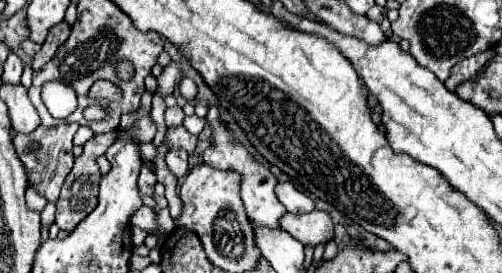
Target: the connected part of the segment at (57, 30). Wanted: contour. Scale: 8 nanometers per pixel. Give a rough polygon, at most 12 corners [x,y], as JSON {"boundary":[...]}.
{"boundary":[[64,21],[54,25],[34,57],[32,69],[54,57],[56,49],[68,39],[70,27]]}

